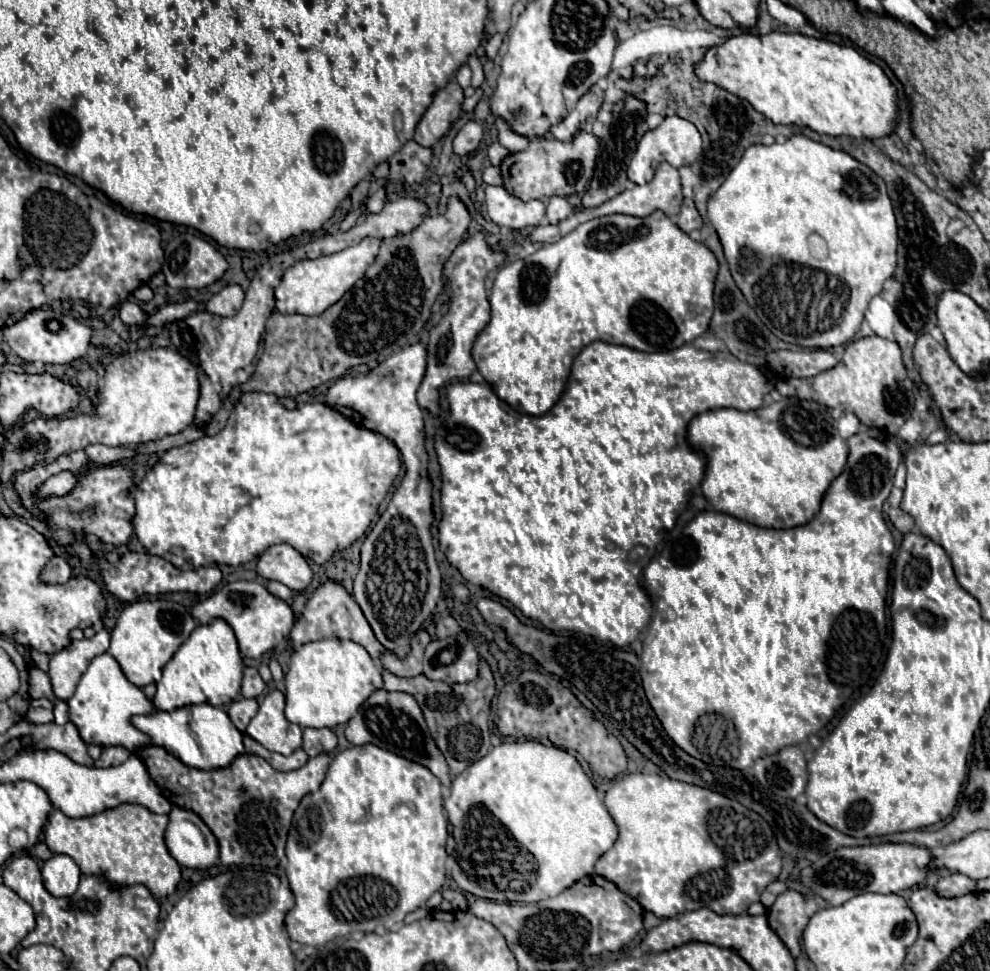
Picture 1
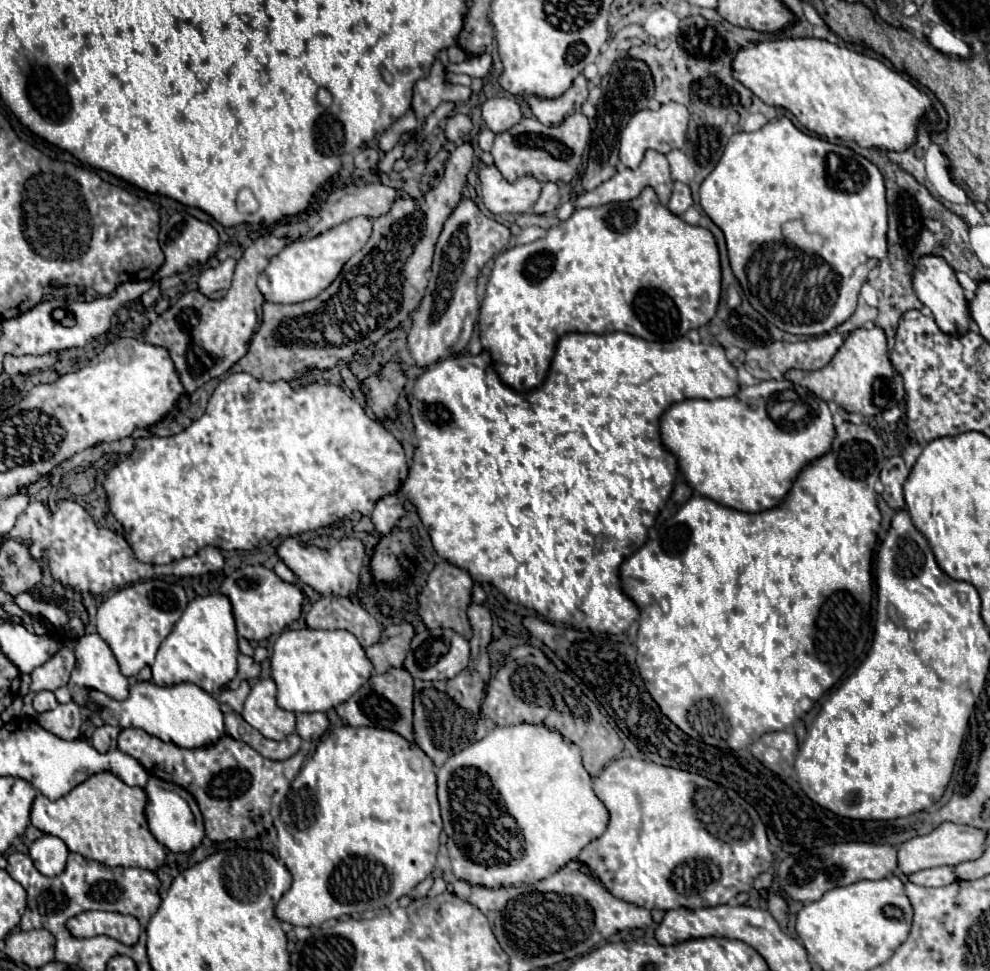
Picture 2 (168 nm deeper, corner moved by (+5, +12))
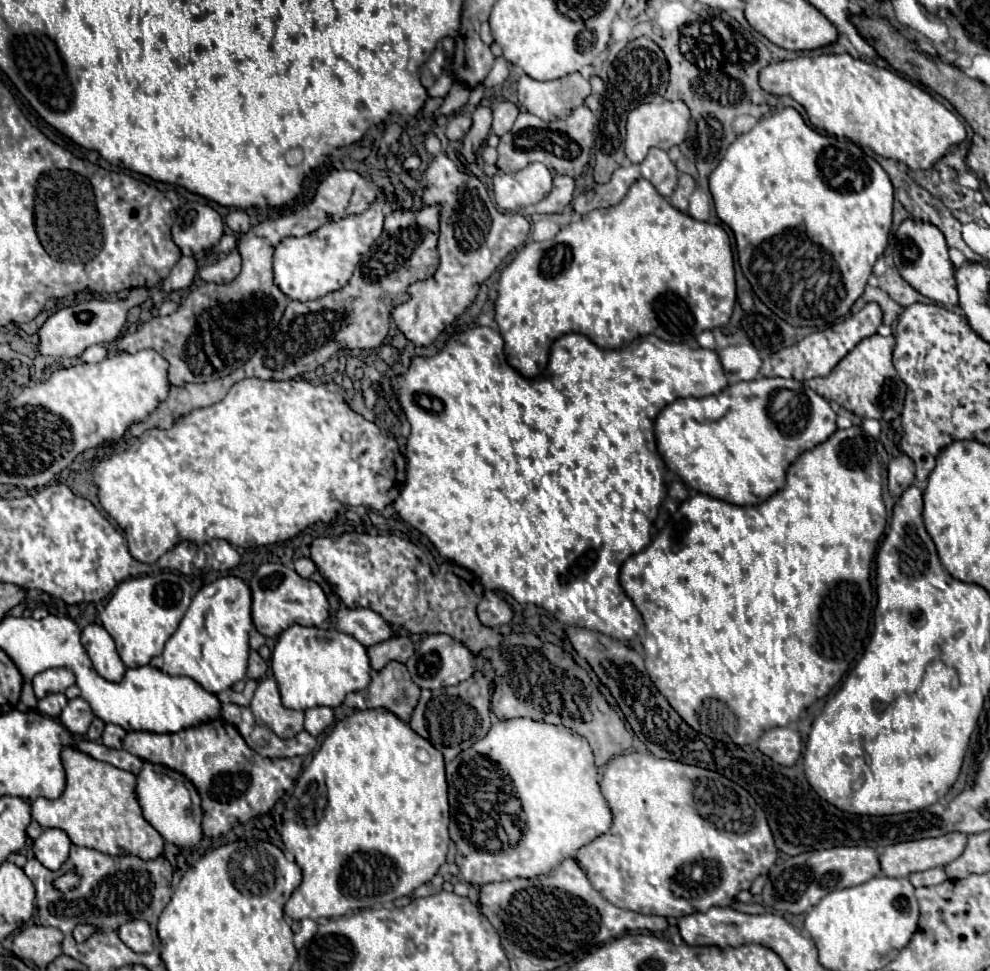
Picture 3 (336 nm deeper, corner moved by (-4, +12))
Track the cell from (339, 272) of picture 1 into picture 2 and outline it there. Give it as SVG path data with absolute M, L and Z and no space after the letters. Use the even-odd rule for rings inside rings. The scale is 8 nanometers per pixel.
M355 217L335 225L333 229L319 233L317 237L305 241L293 241L281 253L271 257L267 269L259 275L259 291L271 303L301 303L307 299L317 297L323 289L327 289L343 265L355 255L365 241L371 237L371 219L369 217Z

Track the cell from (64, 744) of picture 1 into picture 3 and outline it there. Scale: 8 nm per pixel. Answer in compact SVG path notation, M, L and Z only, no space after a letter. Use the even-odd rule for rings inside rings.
M76 697L76 699L68 701L68 705L62 709L58 719L70 733L86 735L86 731L90 727L90 721L94 719L94 713L82 697Z

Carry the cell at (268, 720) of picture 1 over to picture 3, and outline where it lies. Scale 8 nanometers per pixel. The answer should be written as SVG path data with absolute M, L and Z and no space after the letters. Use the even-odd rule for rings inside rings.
M274 679L258 681L250 709L258 721L268 725L282 739L296 737L304 729L304 711L286 709L282 705L280 689Z

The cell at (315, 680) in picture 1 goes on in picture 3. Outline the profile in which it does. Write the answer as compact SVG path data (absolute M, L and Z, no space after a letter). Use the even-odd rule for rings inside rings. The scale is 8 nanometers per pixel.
M292 625L280 637L272 651L272 671L280 687L282 705L288 709L338 707L348 693L370 685L370 659L366 647L348 633L336 629L318 629Z

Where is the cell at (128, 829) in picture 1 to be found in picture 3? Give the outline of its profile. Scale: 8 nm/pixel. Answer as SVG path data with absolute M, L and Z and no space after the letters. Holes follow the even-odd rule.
M66 747L62 751L62 761L66 767L66 789L64 793L50 801L50 799L34 799L32 801L32 817L46 829L46 827L56 827L62 829L70 841L78 847L90 847L100 853L106 853L110 857L122 857L122 855L134 855L144 861L156 859L164 851L164 839L162 835L144 819L142 809L138 805L136 797L136 777L128 771L122 771L110 763L96 761L88 757L86 753L80 753L76 749Z

